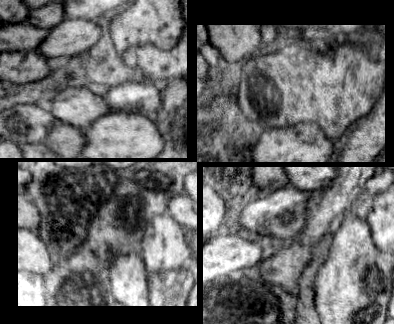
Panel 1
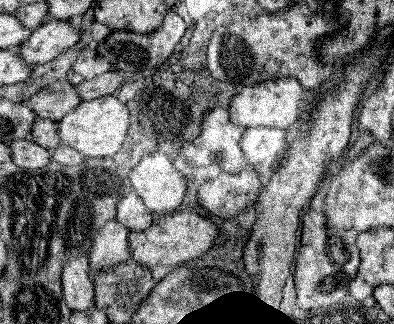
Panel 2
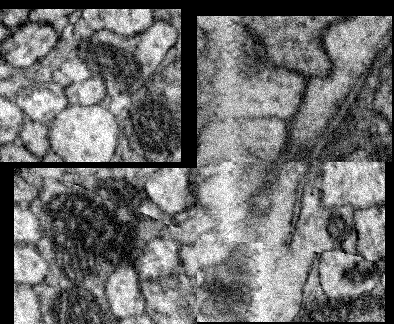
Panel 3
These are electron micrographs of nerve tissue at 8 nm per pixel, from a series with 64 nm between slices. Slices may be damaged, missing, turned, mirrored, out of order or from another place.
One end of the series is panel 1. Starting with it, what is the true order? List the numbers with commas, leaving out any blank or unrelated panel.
1, 2, 3

